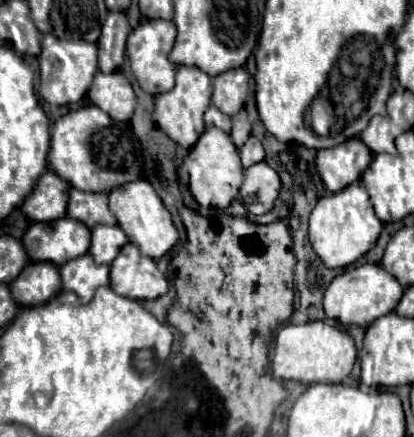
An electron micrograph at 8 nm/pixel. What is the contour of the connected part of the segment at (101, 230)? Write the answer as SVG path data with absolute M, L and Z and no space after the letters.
M100 224L100 226L92 228L90 254L94 256L94 260L98 260L98 264L110 264L126 242L128 242L128 238L120 226L102 226Z

